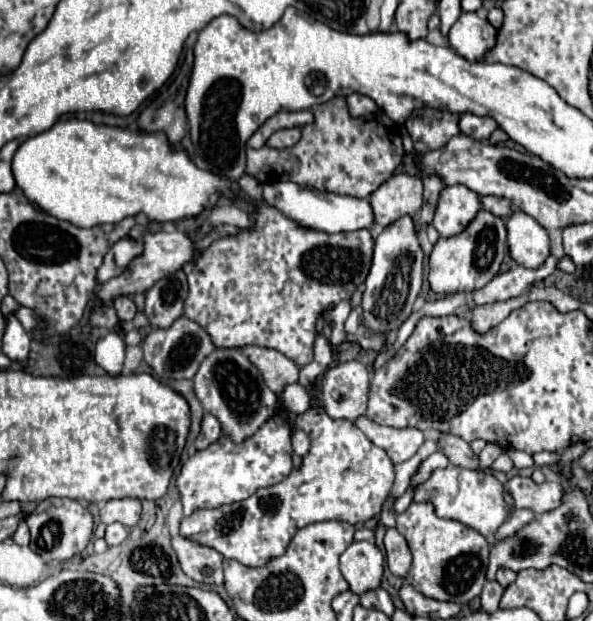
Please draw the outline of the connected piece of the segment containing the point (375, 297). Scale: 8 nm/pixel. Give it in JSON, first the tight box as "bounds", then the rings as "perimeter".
{"bounds":[363,216,423,332],"perimeter":[[[405,216],[397,222],[391,222],[383,228],[383,232],[375,240],[375,254],[373,266],[367,276],[367,290],[363,294],[363,324],[371,332],[387,332],[389,328],[395,330],[403,324],[413,308],[413,302],[421,290],[421,276],[423,276],[423,250],[419,244],[419,232],[415,220]]]}

